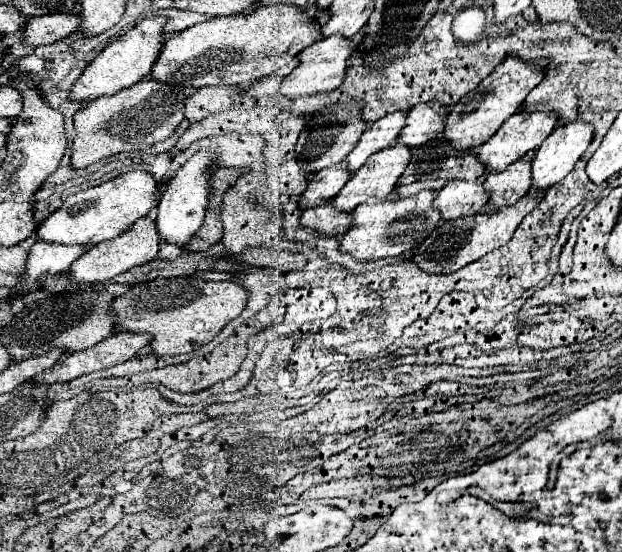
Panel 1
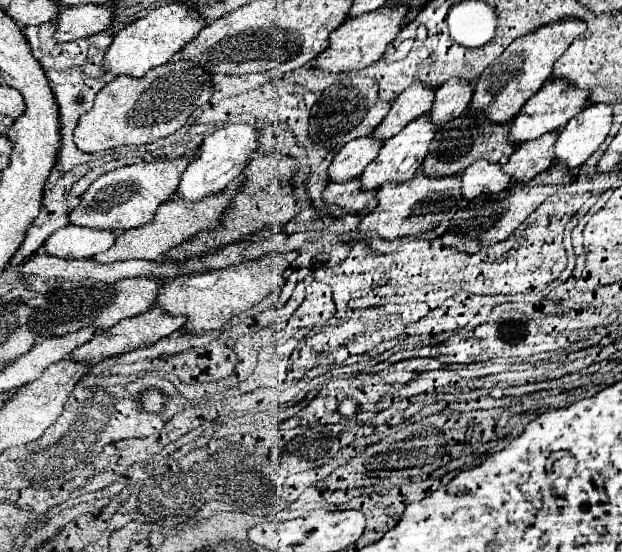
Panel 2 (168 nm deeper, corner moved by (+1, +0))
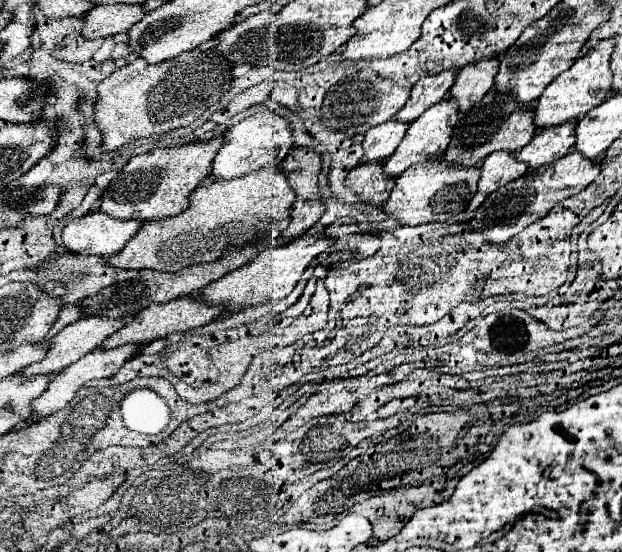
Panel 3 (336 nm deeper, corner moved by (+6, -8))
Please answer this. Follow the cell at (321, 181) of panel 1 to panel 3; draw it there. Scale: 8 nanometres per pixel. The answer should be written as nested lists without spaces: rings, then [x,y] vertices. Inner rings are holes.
[[[395,118],[371,128],[361,140],[361,148],[363,148],[361,164],[387,160],[397,150],[405,130],[407,130],[407,124],[401,124]]]

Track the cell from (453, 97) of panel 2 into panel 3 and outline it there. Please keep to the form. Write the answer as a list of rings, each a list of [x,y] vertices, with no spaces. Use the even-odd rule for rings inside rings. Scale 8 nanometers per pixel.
[[[487,58],[475,66],[465,66],[457,72],[455,84],[449,90],[449,98],[457,102],[459,112],[471,110],[493,86],[493,78],[497,74],[499,62],[495,58]]]

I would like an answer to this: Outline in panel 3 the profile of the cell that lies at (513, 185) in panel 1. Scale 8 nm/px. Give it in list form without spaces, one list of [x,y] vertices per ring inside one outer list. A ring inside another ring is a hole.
[[[577,120],[539,130],[533,136],[533,140],[527,146],[523,146],[521,152],[515,154],[515,158],[527,164],[529,170],[537,170],[549,162],[563,158],[571,152],[571,146],[575,142],[575,122]]]

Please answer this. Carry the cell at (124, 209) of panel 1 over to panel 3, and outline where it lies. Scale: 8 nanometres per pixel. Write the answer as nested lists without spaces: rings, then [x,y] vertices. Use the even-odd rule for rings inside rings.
[[[213,138],[209,142],[175,148],[155,148],[131,158],[117,180],[111,180],[105,188],[101,196],[101,212],[117,220],[163,220],[179,214],[187,206],[189,194],[207,178],[207,170],[211,170],[211,162],[221,144],[221,138]]]

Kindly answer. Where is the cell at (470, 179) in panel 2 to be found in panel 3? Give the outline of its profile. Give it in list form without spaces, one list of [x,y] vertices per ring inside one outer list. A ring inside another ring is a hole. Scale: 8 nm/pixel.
[[[493,152],[479,166],[479,172],[481,172],[481,176],[479,176],[477,192],[491,194],[499,186],[503,186],[515,178],[521,178],[527,172],[527,166],[523,166],[521,162],[515,162],[511,152]]]

